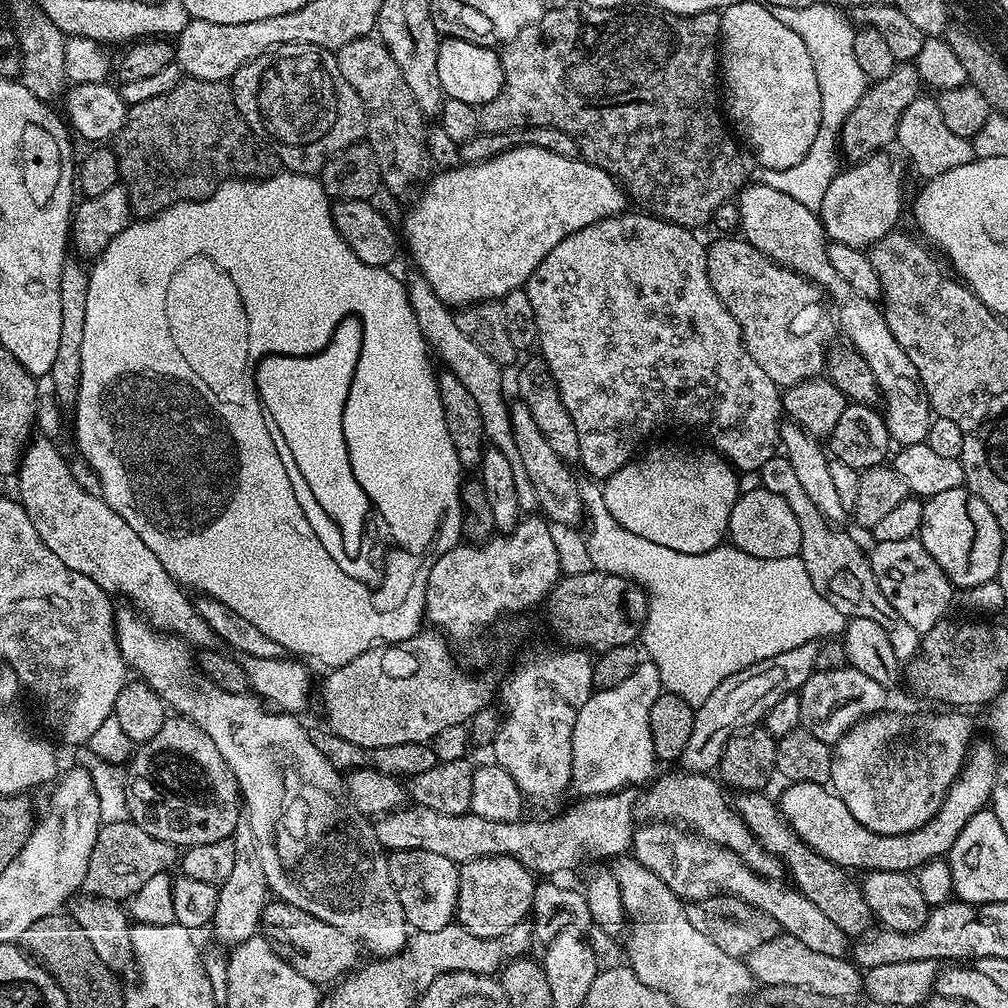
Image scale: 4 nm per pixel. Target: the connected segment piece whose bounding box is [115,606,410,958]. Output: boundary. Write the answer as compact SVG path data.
M117 607L116 641L125 665L136 668L135 675L145 680L173 713L194 722L218 746L218 754L226 758L226 766L240 787L244 819L254 834L255 852L266 876L269 891L306 914L314 914L330 926L338 926L350 934L376 958L395 956L408 944L410 927L404 920L402 905L387 872L389 853L376 837L376 829L366 822L348 799L344 776L310 742L308 728L300 725L295 715L265 706L255 695L230 694L210 682L197 668L193 645L171 632L152 627L135 608Z

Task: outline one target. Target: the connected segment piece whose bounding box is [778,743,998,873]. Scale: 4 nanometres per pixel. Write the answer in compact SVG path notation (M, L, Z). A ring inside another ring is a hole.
M991 743L978 744L969 751L960 775L952 783L944 805L935 818L900 836L881 836L862 826L862 822L854 818L846 802L842 802L842 798L831 787L814 782L789 783L788 789L778 796L778 807L785 822L802 842L806 842L806 846L810 846L810 850L822 854L822 858L834 862L842 869L864 868L868 872L911 873L929 861L947 857L966 822L970 822L974 814L989 807L998 767L997 749Z

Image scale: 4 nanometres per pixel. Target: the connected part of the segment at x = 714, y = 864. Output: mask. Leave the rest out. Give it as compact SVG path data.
M644 822L635 829L632 837L631 851L634 858L646 870L658 874L662 882L670 890L688 902L705 900L707 896L721 895L733 896L774 918L774 922L780 924L781 929L787 935L798 938L810 950L818 950L818 954L830 954L831 956L847 957L850 952L849 937L844 931L814 902L810 902L803 894L793 887L782 886L779 881L772 881L765 876L759 876L754 870L750 870L730 850L726 850L717 844L711 844L695 832L689 832L687 828L675 822Z

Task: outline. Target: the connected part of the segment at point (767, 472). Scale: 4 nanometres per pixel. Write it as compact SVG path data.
M777 454L766 462L759 471L760 483L763 488L778 494L778 498L786 498L790 510L794 510L794 518L798 518L798 530L802 530L802 546L799 558L806 566L806 574L810 574L810 582L814 582L814 590L834 606L845 618L857 616L870 618L890 634L890 646L894 646L894 654L898 654L901 662L911 661L920 650L921 633L909 626L905 620L886 602L886 594L878 590L878 578L874 578L872 562L867 551L856 545L856 540L839 527L826 519L822 510L814 506L814 501L806 495L794 466L790 466L787 456Z

